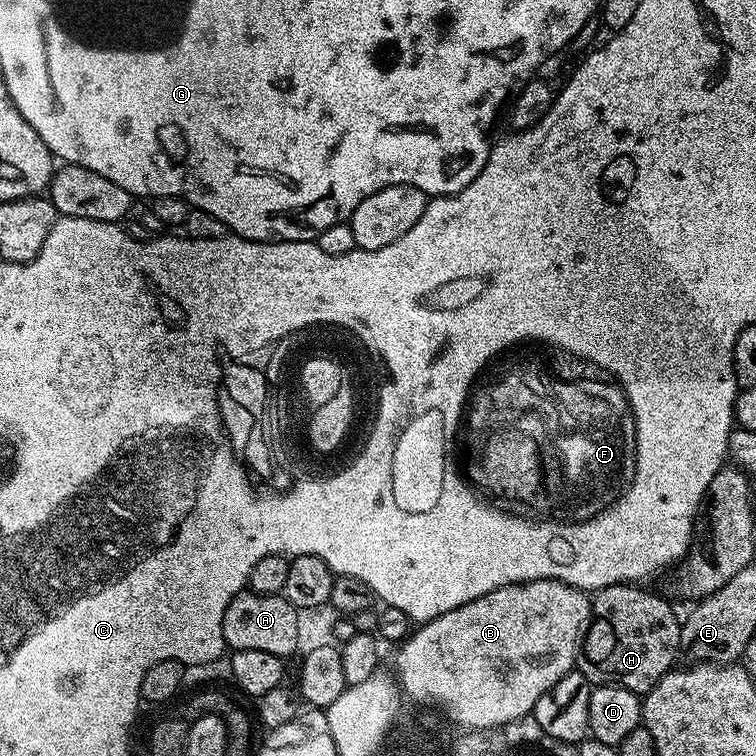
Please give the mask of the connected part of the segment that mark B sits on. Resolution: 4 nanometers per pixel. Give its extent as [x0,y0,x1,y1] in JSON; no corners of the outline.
[396,580,592,729]

